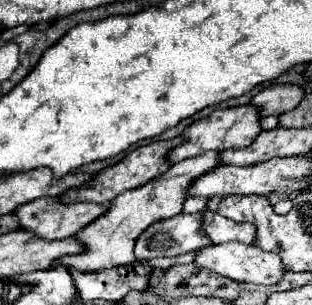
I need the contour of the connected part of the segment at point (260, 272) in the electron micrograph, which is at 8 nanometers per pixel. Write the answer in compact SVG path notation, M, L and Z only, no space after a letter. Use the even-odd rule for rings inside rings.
M231 242L231 244L209 244L207 248L201 248L195 252L195 264L201 268L213 270L225 278L237 280L237 282L255 282L255 284L275 284L283 276L283 264L279 256L269 254L259 250L253 244L243 244L243 242Z

